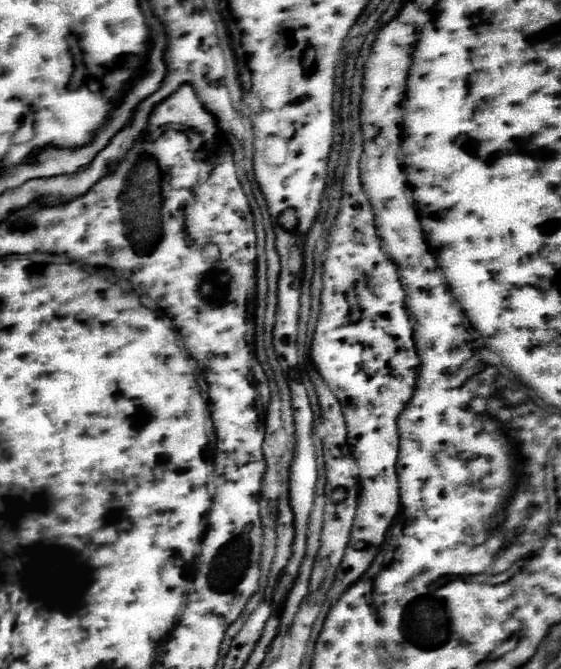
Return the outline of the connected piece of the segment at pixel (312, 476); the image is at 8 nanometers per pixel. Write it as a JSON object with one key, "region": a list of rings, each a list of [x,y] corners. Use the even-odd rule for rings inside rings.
{"region":[[[299,439],[295,445],[295,455],[289,471],[289,505],[295,517],[295,539],[293,539],[293,555],[285,565],[287,575],[297,575],[303,553],[305,553],[305,533],[307,519],[313,507],[315,497],[315,481],[317,481],[317,463],[315,449],[311,439]]]}

